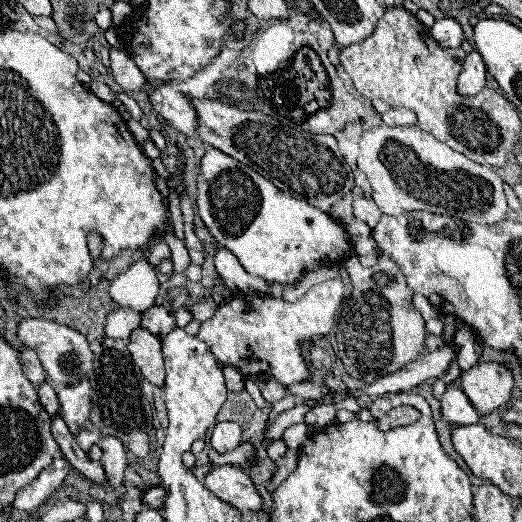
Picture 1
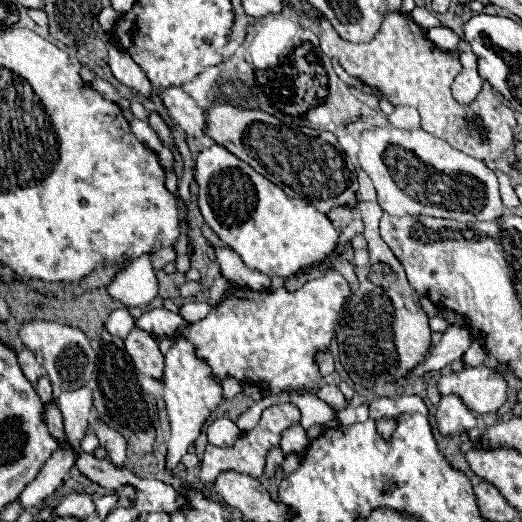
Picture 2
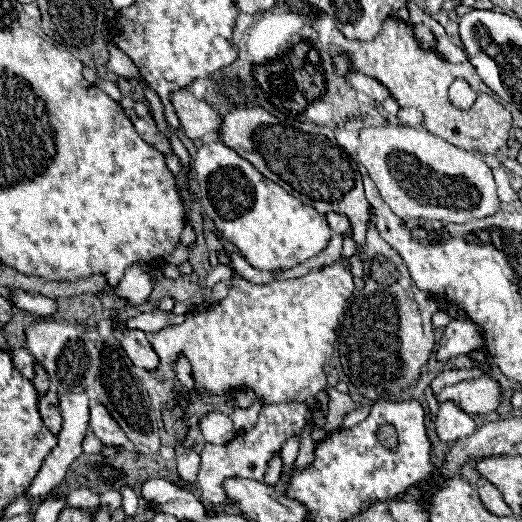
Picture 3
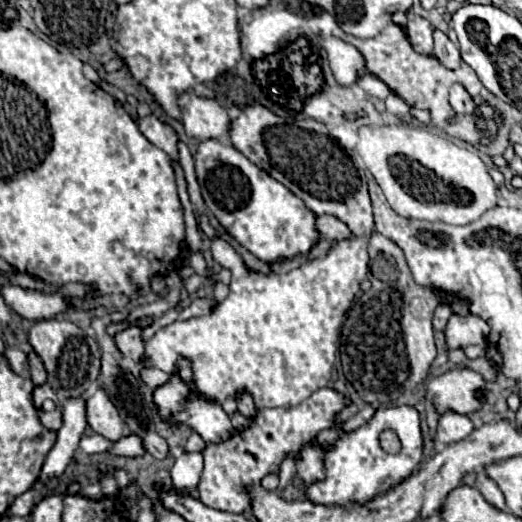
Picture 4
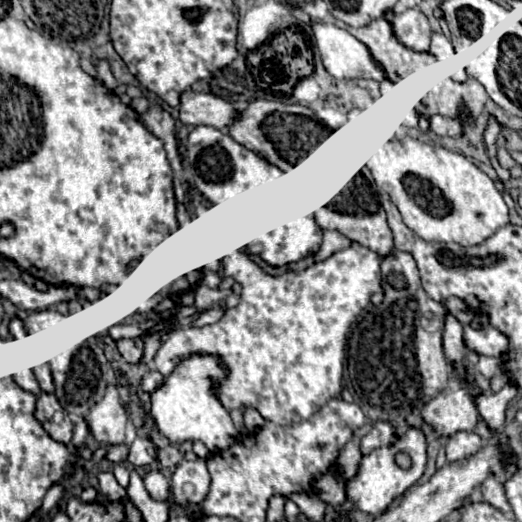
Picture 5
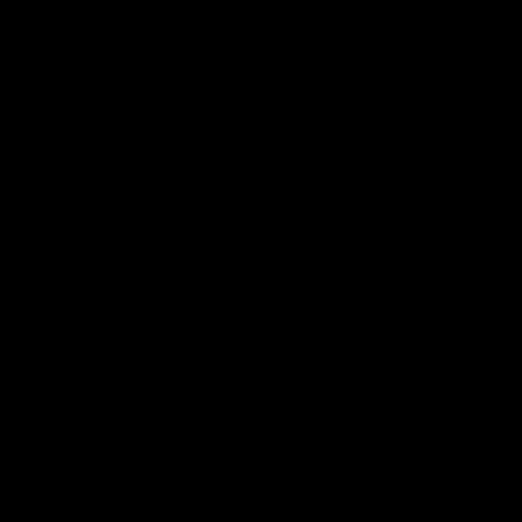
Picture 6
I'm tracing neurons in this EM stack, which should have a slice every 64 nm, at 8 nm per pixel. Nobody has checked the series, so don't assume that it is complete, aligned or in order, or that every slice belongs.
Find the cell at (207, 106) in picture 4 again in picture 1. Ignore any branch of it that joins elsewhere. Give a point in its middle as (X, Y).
(173, 107)

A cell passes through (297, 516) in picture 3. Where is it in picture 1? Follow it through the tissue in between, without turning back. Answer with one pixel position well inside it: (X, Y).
(227, 483)

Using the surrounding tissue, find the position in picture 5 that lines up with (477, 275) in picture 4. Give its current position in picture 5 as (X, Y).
(491, 294)

